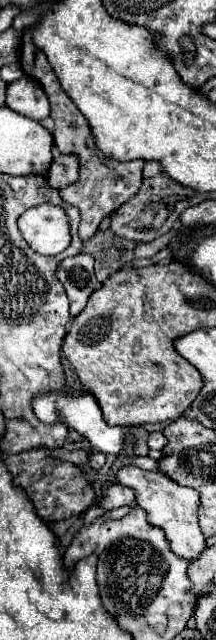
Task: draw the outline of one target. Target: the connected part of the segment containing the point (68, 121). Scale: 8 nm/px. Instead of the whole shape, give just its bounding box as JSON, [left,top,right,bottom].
[21,29,143,241]

